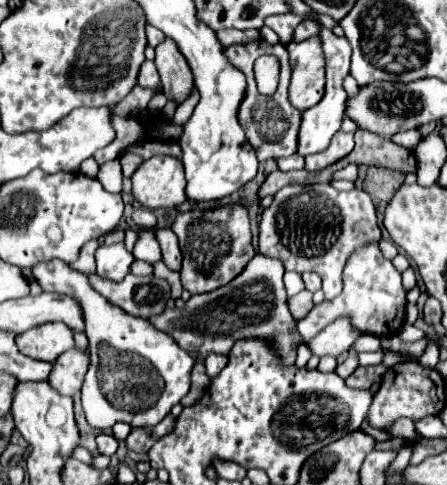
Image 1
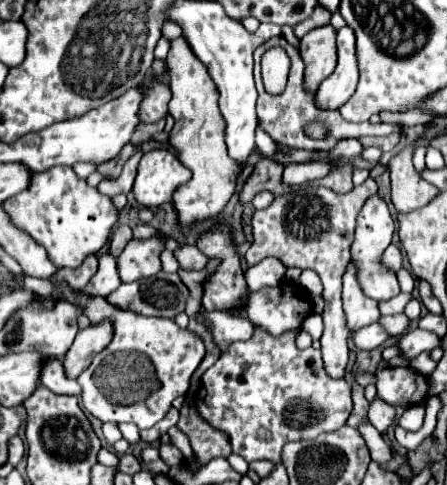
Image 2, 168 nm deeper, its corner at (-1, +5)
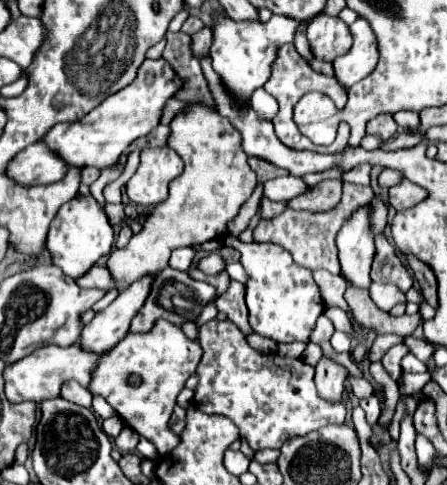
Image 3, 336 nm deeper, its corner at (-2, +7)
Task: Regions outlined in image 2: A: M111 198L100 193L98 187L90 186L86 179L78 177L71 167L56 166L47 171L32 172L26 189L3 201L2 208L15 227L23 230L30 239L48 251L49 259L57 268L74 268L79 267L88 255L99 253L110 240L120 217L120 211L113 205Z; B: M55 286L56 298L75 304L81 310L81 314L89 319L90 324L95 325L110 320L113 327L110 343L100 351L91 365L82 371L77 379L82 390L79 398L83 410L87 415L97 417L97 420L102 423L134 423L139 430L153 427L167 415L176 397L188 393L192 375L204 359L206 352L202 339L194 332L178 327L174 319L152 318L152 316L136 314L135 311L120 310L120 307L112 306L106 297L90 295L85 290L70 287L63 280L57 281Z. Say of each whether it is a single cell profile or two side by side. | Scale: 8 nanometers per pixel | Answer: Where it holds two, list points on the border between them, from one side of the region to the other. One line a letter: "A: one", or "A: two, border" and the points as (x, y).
A: one
B: one

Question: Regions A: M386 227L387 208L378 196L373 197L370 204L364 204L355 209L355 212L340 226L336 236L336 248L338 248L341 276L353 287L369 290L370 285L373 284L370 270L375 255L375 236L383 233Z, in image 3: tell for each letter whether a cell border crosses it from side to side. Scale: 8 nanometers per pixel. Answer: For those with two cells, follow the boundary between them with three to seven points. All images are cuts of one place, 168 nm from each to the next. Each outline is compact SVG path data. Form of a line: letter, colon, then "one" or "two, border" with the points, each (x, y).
A: two, border (370, 203), (371, 231), (374, 236)

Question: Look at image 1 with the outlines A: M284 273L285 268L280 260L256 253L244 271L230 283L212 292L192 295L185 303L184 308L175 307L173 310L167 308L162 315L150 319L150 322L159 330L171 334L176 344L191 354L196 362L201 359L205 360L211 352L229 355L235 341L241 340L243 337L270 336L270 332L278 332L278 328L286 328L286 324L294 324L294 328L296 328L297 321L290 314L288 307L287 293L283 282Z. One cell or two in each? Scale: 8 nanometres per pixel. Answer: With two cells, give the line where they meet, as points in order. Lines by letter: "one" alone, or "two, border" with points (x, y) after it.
A: one

